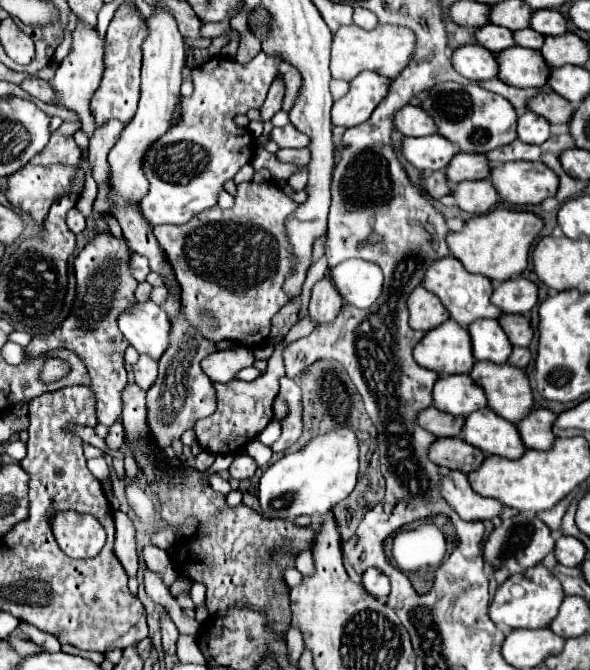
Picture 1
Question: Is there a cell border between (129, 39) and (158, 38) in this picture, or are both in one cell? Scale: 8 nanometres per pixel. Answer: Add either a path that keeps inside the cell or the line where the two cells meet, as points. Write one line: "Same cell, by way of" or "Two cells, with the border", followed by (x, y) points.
Two cells, with the border (132, 119), (136, 114), (138, 103), (140, 100), (142, 43), (146, 40), (147, 35), (146, 19)

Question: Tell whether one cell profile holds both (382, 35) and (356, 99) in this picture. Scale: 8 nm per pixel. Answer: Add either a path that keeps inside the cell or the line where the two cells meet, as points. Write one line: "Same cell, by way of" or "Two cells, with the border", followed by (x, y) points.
Two cells, with the border (350, 83), (351, 80), (354, 80), (361, 72), (364, 72), (365, 70), (372, 70), (377, 74), (382, 74), (383, 76), (392, 79)

